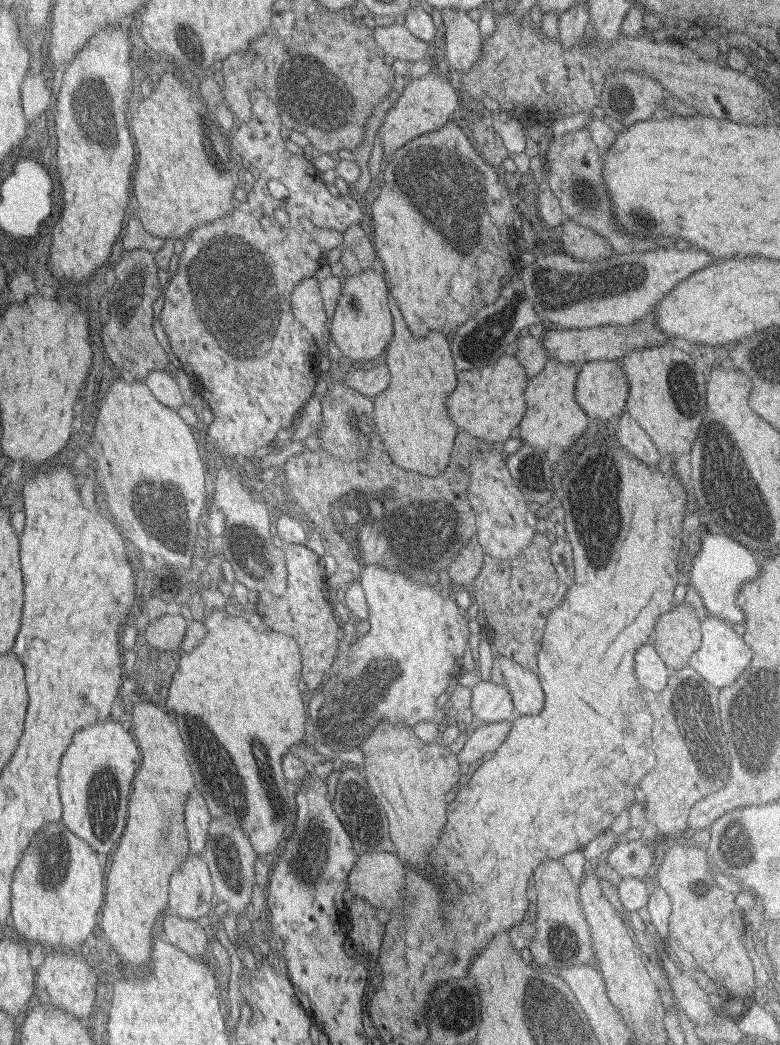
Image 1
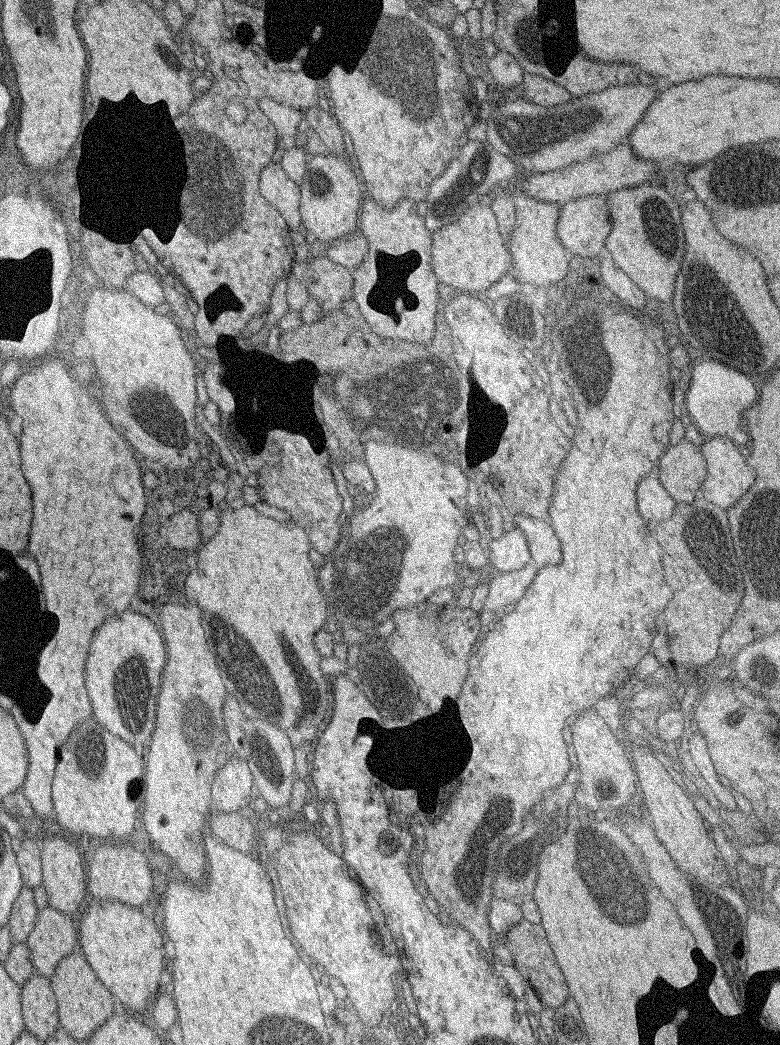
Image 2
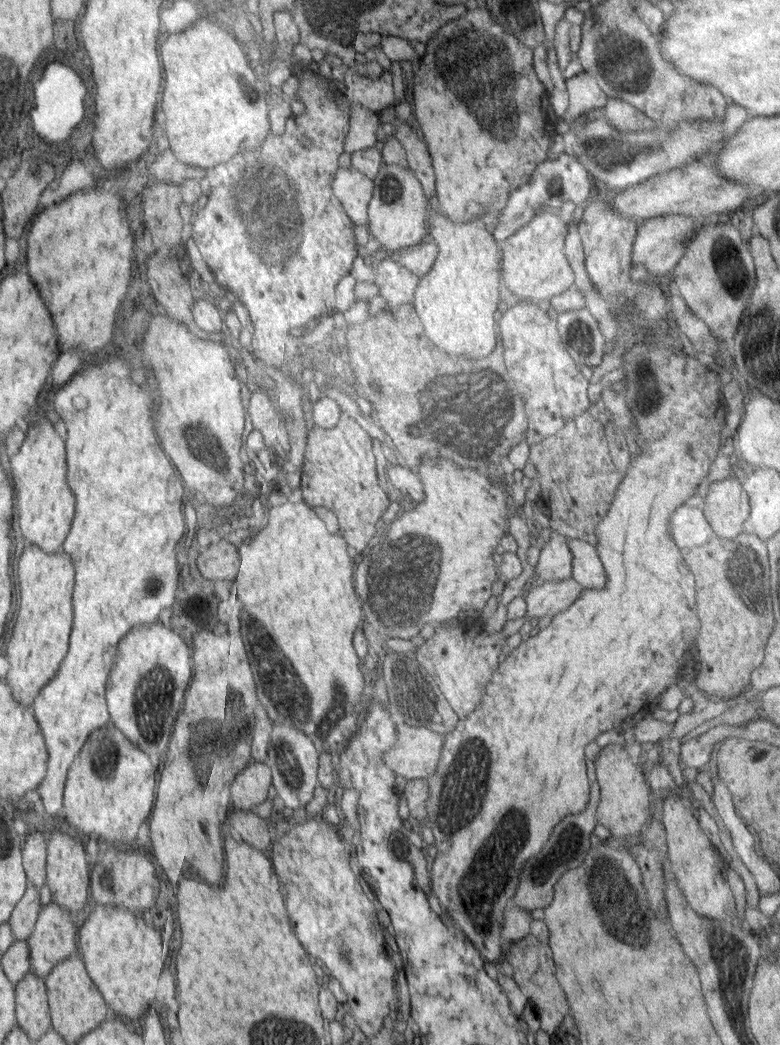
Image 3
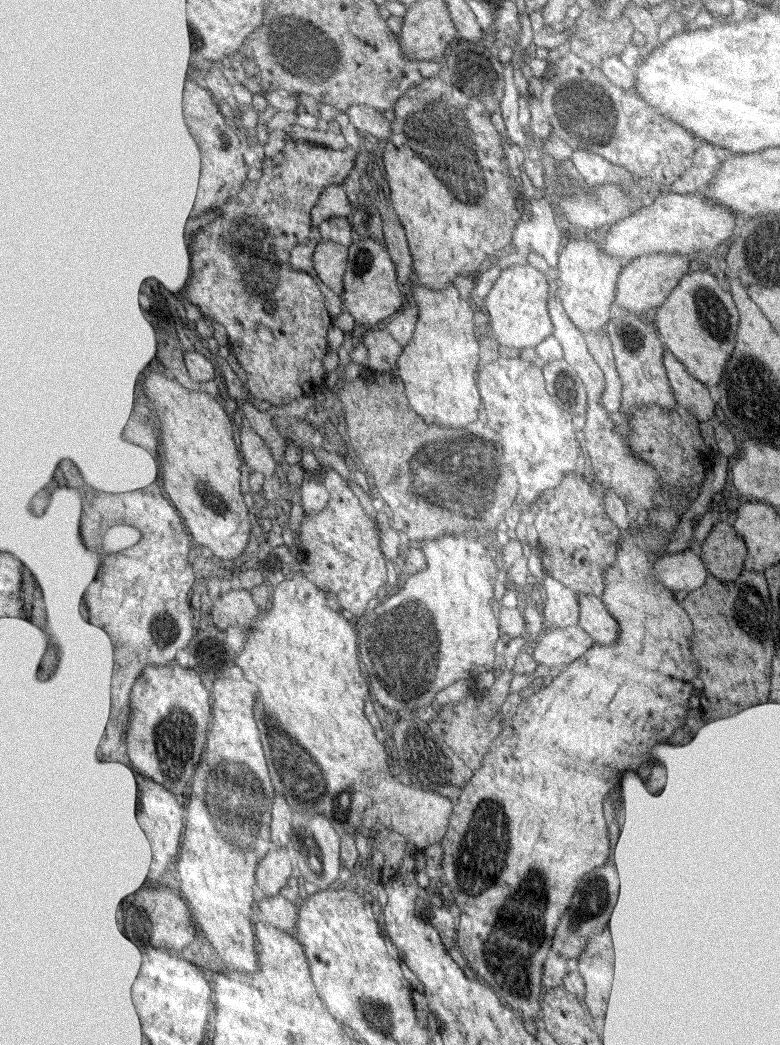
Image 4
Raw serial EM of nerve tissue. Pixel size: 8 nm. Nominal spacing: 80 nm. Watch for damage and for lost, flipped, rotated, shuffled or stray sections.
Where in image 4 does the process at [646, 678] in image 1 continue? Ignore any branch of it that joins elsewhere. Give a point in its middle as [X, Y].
[685, 572]

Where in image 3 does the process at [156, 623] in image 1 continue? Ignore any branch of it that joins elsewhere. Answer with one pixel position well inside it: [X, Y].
[220, 560]

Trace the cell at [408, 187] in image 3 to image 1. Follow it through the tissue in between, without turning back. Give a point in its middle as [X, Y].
[362, 326]

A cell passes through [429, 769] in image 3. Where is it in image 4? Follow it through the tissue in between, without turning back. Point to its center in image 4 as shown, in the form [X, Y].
[323, 754]

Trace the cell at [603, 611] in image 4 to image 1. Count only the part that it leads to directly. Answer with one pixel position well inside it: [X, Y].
[528, 698]

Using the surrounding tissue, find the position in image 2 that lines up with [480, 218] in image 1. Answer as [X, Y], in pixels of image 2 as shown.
[437, 77]

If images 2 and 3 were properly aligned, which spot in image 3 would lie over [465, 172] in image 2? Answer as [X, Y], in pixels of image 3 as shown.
[540, 188]

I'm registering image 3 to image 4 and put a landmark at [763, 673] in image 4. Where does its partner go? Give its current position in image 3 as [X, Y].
[753, 635]

